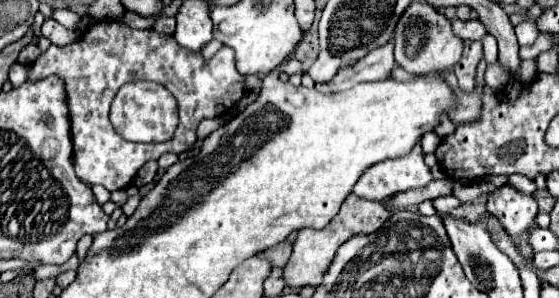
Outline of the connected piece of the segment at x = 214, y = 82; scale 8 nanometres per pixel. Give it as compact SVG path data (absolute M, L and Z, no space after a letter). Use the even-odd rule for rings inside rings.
M102 21L88 27L78 41L68 47L51 44L28 65L28 79L44 79L48 75L60 77L66 85L76 175L86 185L102 185L108 191L126 189L138 169L148 161L156 161L162 153L182 153L192 147L196 143L198 123L206 117L226 113L246 93L244 77L236 71L234 51L230 47L222 47L212 61L206 63L200 53L190 53L176 45L172 35L154 29L132 29L118 21ZM128 81L154 81L174 95L180 123L172 139L164 143L130 143L112 129L108 119L110 103Z

